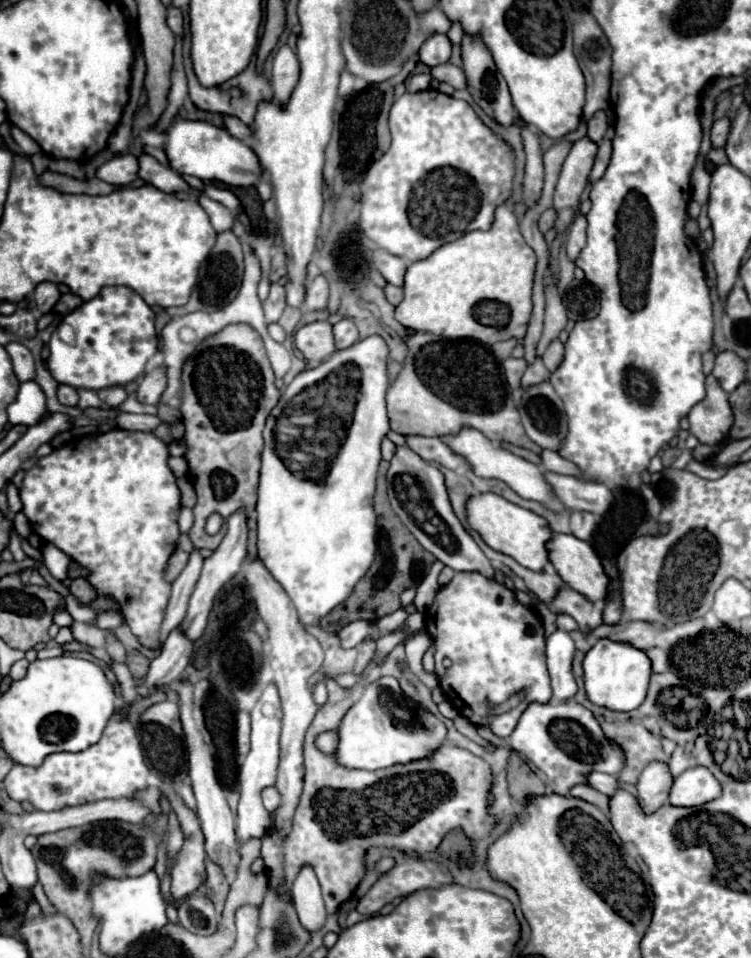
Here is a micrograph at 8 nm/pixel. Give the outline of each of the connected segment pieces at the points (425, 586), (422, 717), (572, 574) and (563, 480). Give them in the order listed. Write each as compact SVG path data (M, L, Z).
M435 562L435 564L431 566L431 572L427 574L427 578L419 584L417 596L415 596L415 602L413 602L419 612L425 612L425 610L431 606L431 602L433 602L433 598L435 598L435 594L437 594L437 574L439 574L441 570L443 570L443 564L441 564L441 562Z
M383 676L363 688L363 698L353 704L339 726L339 738L341 740L335 756L343 766L379 770L433 754L445 744L447 726L435 714L409 700L403 694L397 678Z
M555 534L555 538L547 544L547 550L549 550L551 564L555 566L559 576L567 582L569 588L573 588L575 592L583 594L591 602L599 602L599 600L607 598L609 576L605 574L605 570L601 566L601 560L597 558L595 550L587 542L583 542L583 540L575 538L575 536L569 536L569 534L563 534L563 536Z
M543 470L547 484L553 488L555 498L569 510L587 510L593 514L605 514L613 502L613 492L599 482L581 482L573 476L561 476Z

